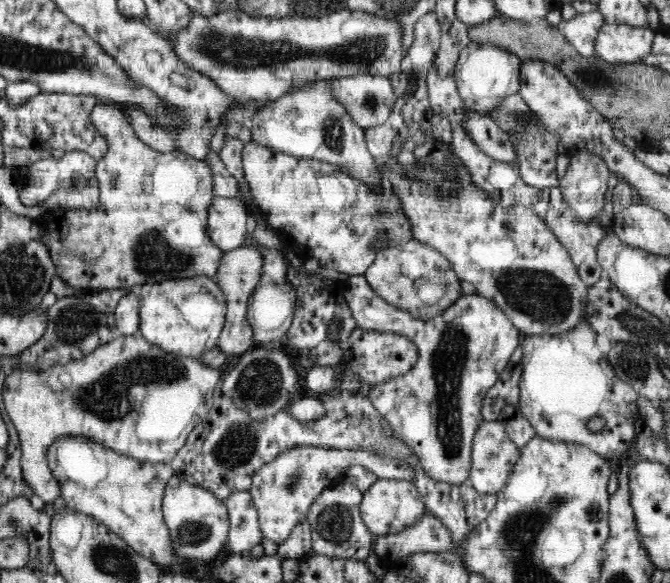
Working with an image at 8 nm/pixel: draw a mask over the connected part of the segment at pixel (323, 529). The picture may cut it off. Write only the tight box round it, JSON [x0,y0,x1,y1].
[306,482,374,561]

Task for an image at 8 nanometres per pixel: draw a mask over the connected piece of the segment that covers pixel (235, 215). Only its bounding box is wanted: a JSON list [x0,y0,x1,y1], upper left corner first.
[207,196,248,252]

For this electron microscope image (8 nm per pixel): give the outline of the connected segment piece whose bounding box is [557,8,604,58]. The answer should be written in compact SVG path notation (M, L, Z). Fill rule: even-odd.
M597 8L592 12L577 13L574 18L567 21L562 19L557 27L584 58L595 55L594 40L602 24L604 24L604 17Z

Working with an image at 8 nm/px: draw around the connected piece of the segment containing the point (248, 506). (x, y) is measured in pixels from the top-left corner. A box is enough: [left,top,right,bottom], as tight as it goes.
[226,491,263,554]

